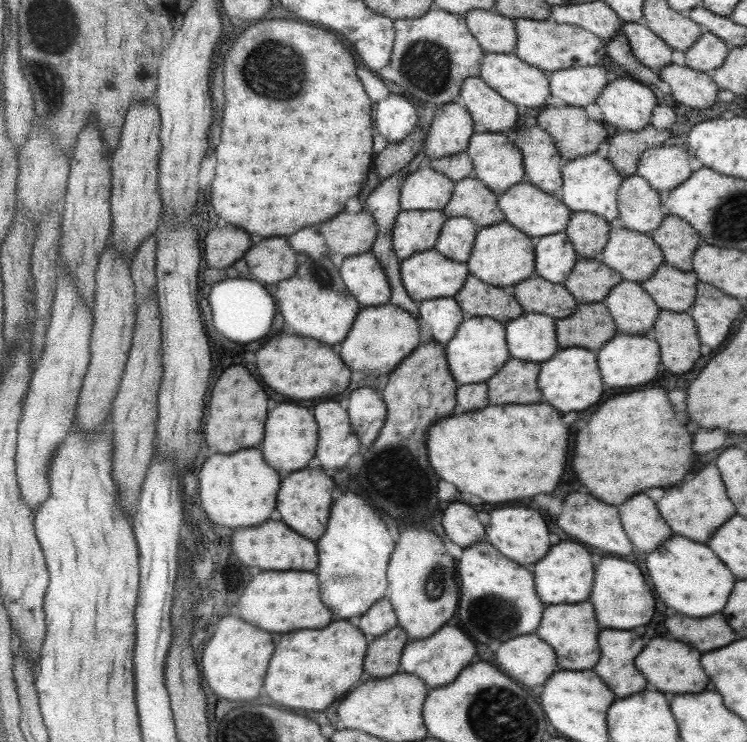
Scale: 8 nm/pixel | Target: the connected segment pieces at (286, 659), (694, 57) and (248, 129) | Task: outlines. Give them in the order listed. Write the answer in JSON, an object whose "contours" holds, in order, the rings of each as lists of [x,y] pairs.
{"contours":[[[[345,620],[331,622],[321,630],[305,628],[287,632],[275,646],[263,680],[263,688],[267,696],[281,706],[321,712],[361,680],[365,650],[367,642],[363,634]]],[[[702,32],[685,52],[683,64],[690,69],[708,73],[719,68],[727,56],[728,48],[718,36]]],[[[265,20],[265,22],[257,22],[253,26],[248,26],[245,32],[237,36],[233,48],[229,48],[225,62],[223,62],[222,81],[225,104],[223,104],[223,122],[221,122],[221,142],[217,144],[217,150],[215,150],[217,168],[215,168],[215,178],[211,182],[211,204],[217,216],[221,216],[229,224],[243,228],[249,234],[259,234],[267,238],[267,236],[289,236],[303,226],[325,222],[333,218],[335,214],[343,212],[345,202],[351,196],[359,194],[361,184],[367,172],[371,170],[371,162],[373,162],[371,102],[365,96],[363,86],[355,76],[355,66],[357,64],[355,64],[353,54],[343,46],[341,40],[337,40],[335,34],[315,28],[315,26],[301,24],[301,22]]]]}

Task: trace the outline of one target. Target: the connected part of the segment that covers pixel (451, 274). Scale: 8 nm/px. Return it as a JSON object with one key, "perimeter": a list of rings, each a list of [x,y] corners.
{"perimeter":[[[434,248],[423,252],[415,252],[400,260],[400,279],[407,295],[414,301],[434,298],[451,298],[463,286],[469,274],[466,263],[449,260]]]}

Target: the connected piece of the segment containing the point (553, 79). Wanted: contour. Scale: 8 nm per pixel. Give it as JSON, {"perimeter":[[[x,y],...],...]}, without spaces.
{"perimeter":[[[597,65],[555,70],[548,74],[549,92],[569,106],[593,104],[609,83],[606,72],[603,66]]]}

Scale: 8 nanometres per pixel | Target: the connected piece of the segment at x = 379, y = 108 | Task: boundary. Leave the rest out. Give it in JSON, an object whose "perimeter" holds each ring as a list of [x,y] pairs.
{"perimeter":[[[389,93],[387,98],[375,104],[375,126],[377,134],[387,142],[397,143],[407,137],[417,125],[418,115],[414,103],[403,94]]]}

